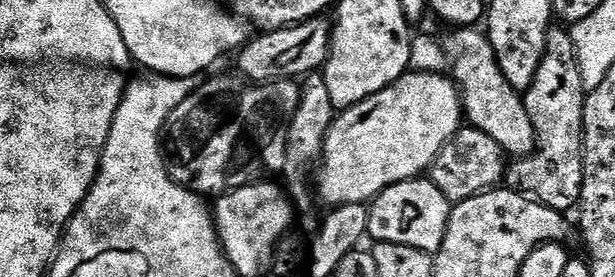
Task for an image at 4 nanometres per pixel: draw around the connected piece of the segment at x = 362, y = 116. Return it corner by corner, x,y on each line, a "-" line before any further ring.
411,71
393,85
373,93
365,101
336,114
323,146
323,158
317,171
317,193
331,207
343,203
367,203
394,183
418,179
430,168
431,163
445,149
445,145
464,126
463,96
454,78
446,74
434,75

